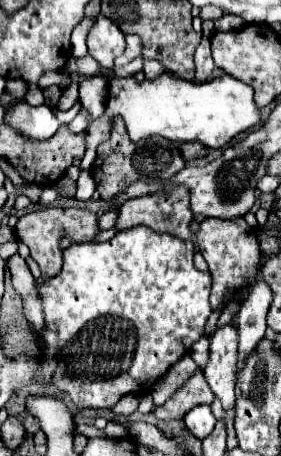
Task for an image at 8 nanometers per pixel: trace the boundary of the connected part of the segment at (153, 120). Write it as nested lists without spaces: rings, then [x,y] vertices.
[[[168,74],[152,82],[144,80],[142,84],[138,84],[134,78],[108,78],[106,112],[88,128],[86,154],[80,162],[80,170],[88,170],[92,166],[96,146],[108,138],[108,120],[112,120],[116,114],[124,118],[128,134],[134,142],[158,134],[172,142],[200,142],[206,148],[222,148],[236,134],[260,122],[260,110],[254,104],[254,90],[228,74],[202,84]]]

